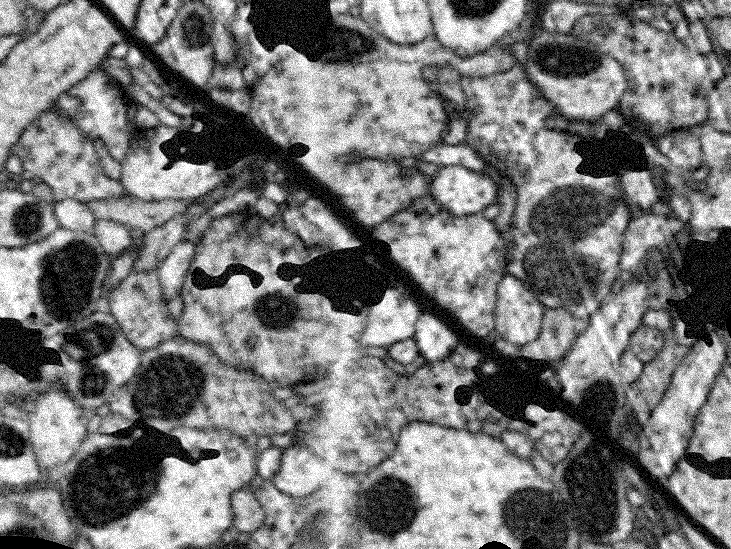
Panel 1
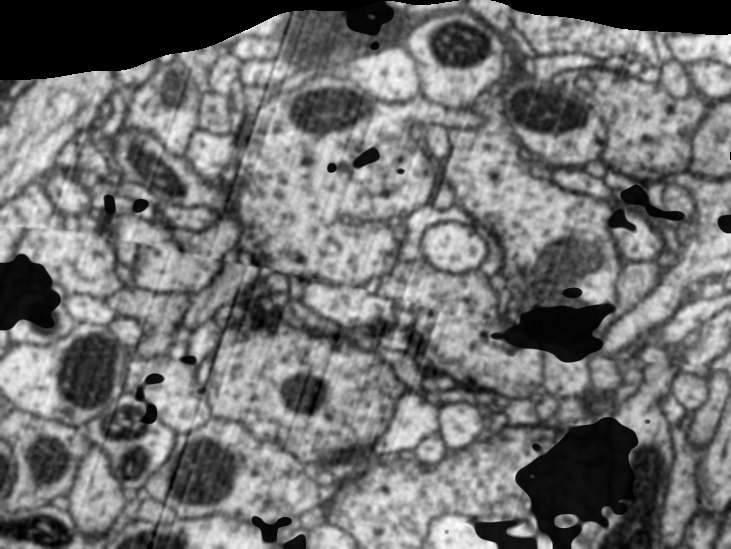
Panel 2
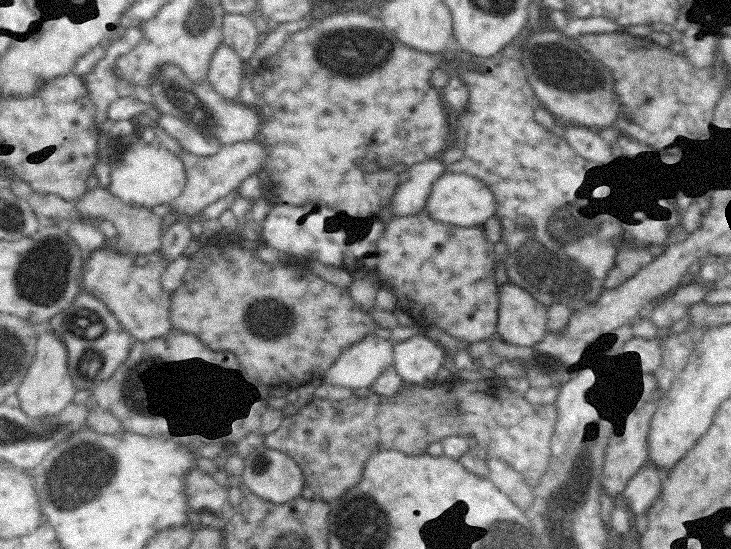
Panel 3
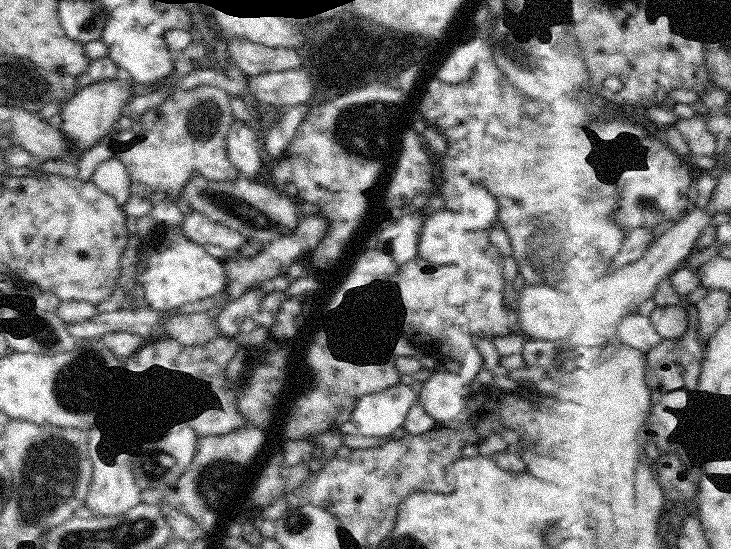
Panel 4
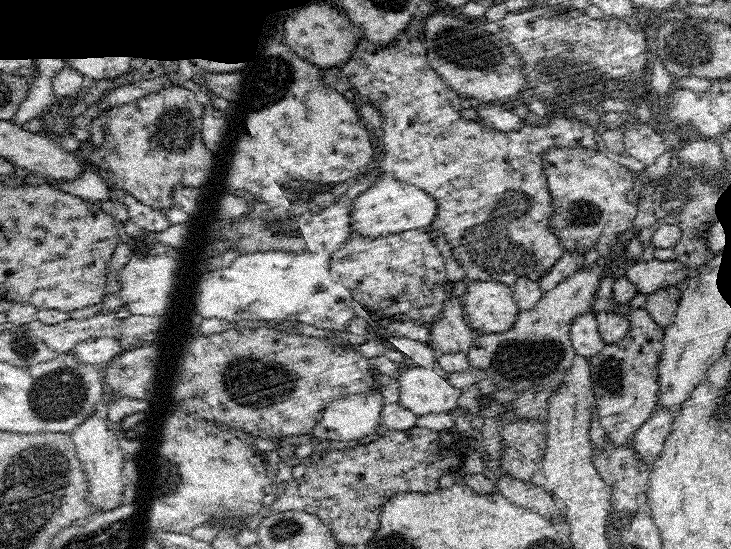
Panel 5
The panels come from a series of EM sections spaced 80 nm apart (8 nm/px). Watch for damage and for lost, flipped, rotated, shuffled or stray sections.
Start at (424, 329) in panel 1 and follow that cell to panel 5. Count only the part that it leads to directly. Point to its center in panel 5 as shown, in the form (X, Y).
(426, 392)

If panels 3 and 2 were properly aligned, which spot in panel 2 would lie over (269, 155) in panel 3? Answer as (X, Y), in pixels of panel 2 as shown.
(256, 226)

